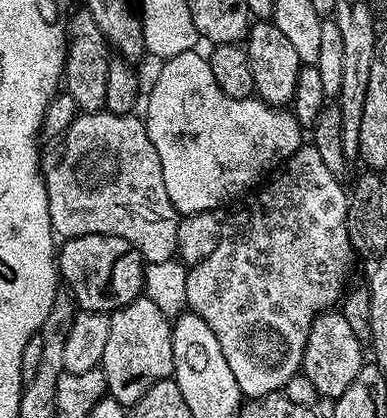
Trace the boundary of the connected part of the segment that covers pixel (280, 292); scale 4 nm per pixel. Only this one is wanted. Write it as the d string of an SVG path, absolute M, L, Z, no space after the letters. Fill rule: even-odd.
M301 145L241 210L233 212L232 223L223 227L218 248L188 271L187 309L202 316L214 336L218 336L226 364L230 364L230 372L234 372L234 380L238 380L245 399L283 391L288 381L301 373L306 340L314 320L319 314L331 311L349 289L354 251L347 232L349 195L340 181L337 174L326 168L318 148Z

